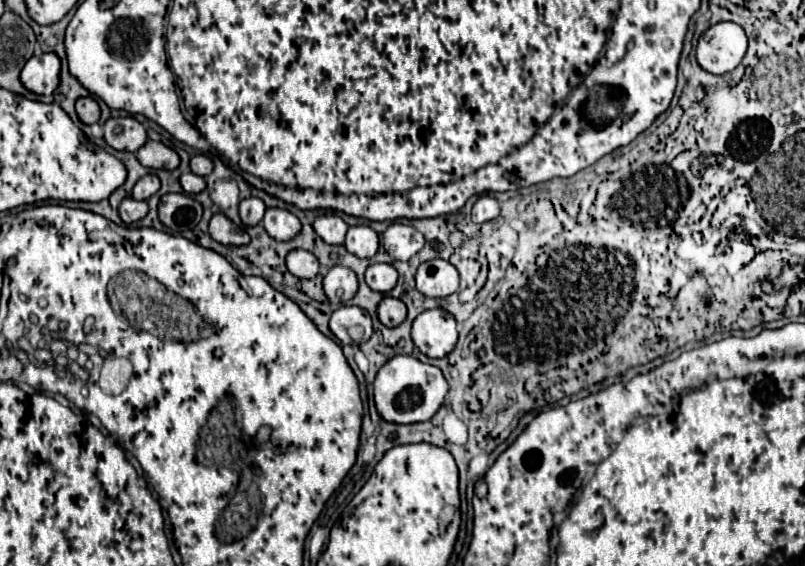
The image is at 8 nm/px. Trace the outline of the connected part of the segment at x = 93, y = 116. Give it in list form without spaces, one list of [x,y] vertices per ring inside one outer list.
[[[84,97],[84,99],[78,99],[76,101],[76,113],[78,113],[78,119],[82,123],[86,123],[86,125],[98,123],[98,119],[100,119],[100,107],[90,97]]]

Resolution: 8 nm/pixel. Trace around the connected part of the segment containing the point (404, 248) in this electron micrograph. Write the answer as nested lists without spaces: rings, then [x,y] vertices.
[[[392,223],[384,231],[384,249],[396,261],[408,261],[424,247],[424,235],[410,225]]]

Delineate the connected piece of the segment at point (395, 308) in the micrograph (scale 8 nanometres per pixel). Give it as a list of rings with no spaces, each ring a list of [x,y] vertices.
[[[384,297],[378,305],[378,317],[386,327],[398,327],[406,319],[406,305],[400,299]]]

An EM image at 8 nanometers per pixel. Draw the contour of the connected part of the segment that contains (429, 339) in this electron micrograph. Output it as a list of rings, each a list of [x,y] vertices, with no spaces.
[[[440,307],[428,309],[416,317],[412,341],[428,357],[446,357],[458,341],[456,319]]]

